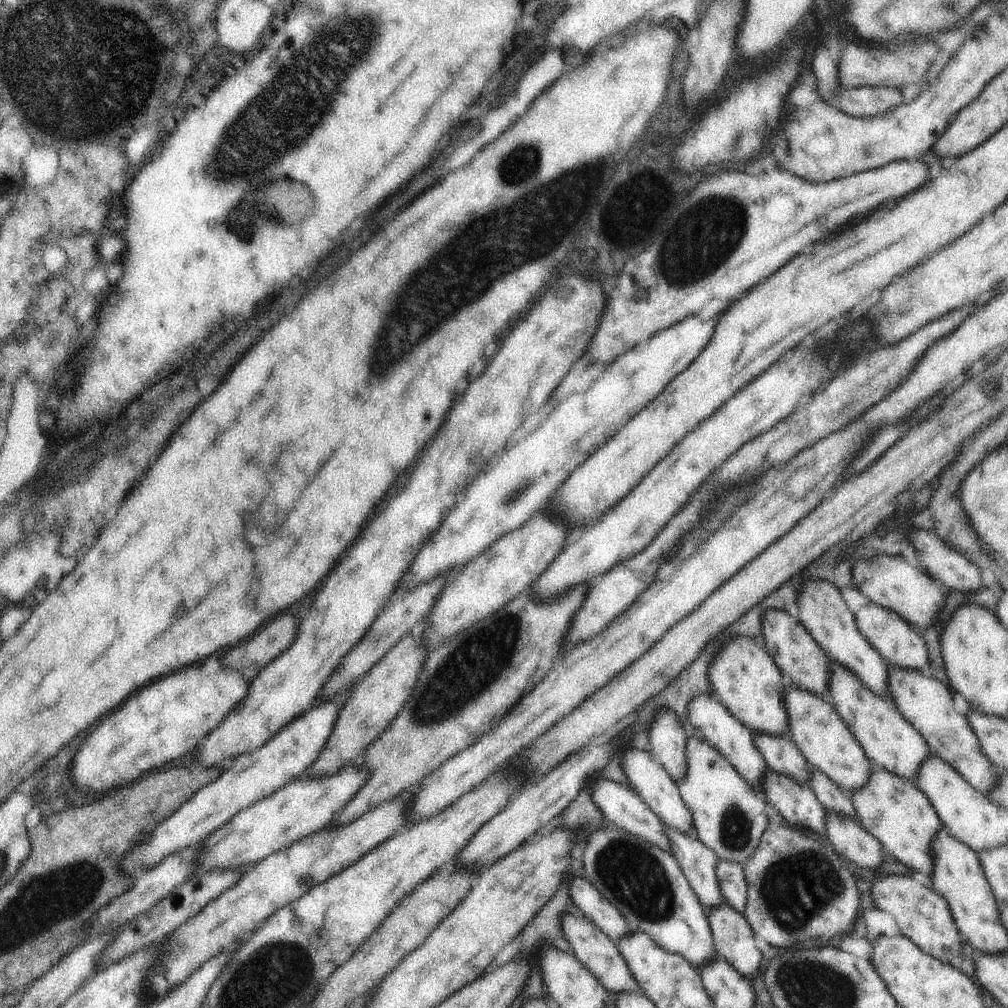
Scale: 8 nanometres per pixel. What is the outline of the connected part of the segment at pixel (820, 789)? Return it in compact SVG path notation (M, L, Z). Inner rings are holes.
M814 767L810 782L805 785L810 788L818 798L818 802L823 804L825 808L834 810L840 816L846 816L850 820L857 820L856 808L854 802L850 798L850 793L845 792L826 773L820 772Z

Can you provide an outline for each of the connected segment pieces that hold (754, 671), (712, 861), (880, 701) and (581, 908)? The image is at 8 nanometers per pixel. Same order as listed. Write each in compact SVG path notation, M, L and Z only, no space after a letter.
M732 634L726 644L714 652L706 680L710 682L714 698L738 722L756 732L766 732L772 736L788 735L788 712L784 708L785 679L768 650L762 646L762 638Z
M664 824L664 832L672 844L670 854L682 868L690 888L694 889L694 894L702 903L705 910L710 910L710 906L718 906L720 902L725 902L718 880L716 880L716 866L719 858L707 846L694 836L682 834L680 830Z
M833 657L830 662L830 690L825 694L875 767L916 783L920 766L933 752L918 730L896 710L894 702L872 692L850 668L842 666Z
M574 876L568 881L568 896L576 909L592 921L612 942L630 936L630 926L624 916L614 908L584 877Z

